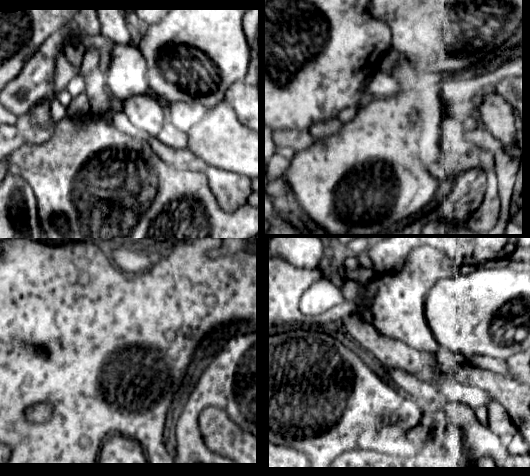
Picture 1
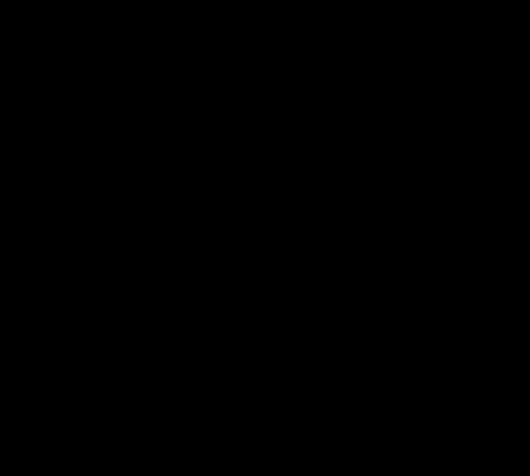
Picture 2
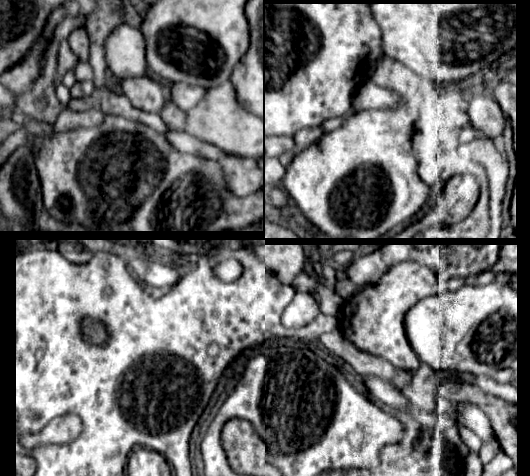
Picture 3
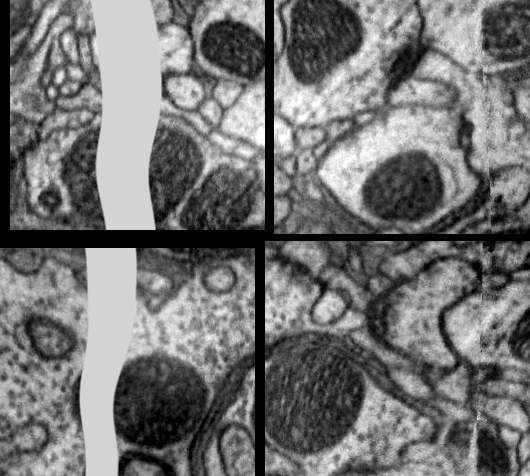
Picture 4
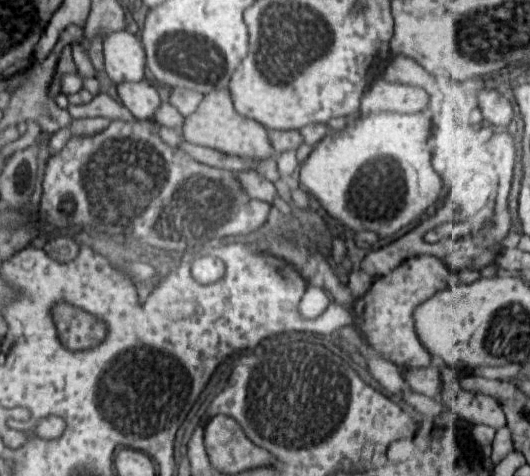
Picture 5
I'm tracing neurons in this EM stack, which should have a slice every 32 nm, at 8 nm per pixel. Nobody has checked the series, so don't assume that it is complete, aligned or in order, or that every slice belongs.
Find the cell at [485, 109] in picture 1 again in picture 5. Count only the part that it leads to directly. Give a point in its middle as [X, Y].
[498, 111]

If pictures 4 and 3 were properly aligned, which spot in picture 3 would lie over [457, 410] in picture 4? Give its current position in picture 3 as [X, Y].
[421, 413]

